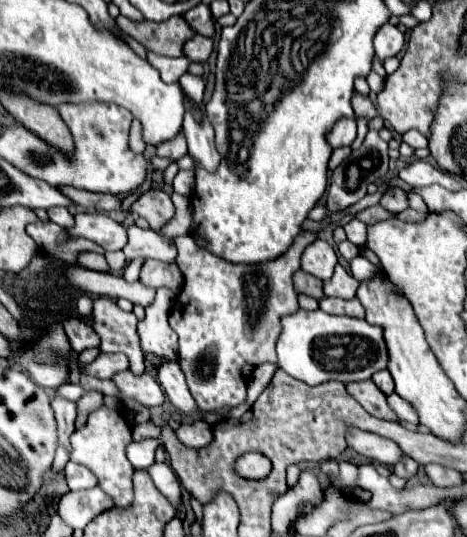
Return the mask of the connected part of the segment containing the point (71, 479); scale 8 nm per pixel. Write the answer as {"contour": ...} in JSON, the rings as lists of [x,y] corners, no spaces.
{"contour":[[[67,465],[65,467],[65,479],[71,491],[91,489],[97,485],[95,477],[89,473],[89,469],[83,469],[83,465]]]}

